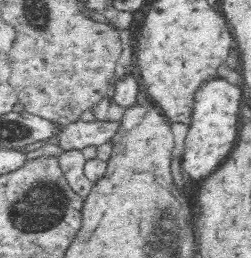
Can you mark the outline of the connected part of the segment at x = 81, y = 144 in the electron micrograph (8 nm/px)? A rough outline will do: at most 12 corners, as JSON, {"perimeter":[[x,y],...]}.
{"perimeter":[[76,122],[61,128],[63,152],[102,146],[121,122]]}

